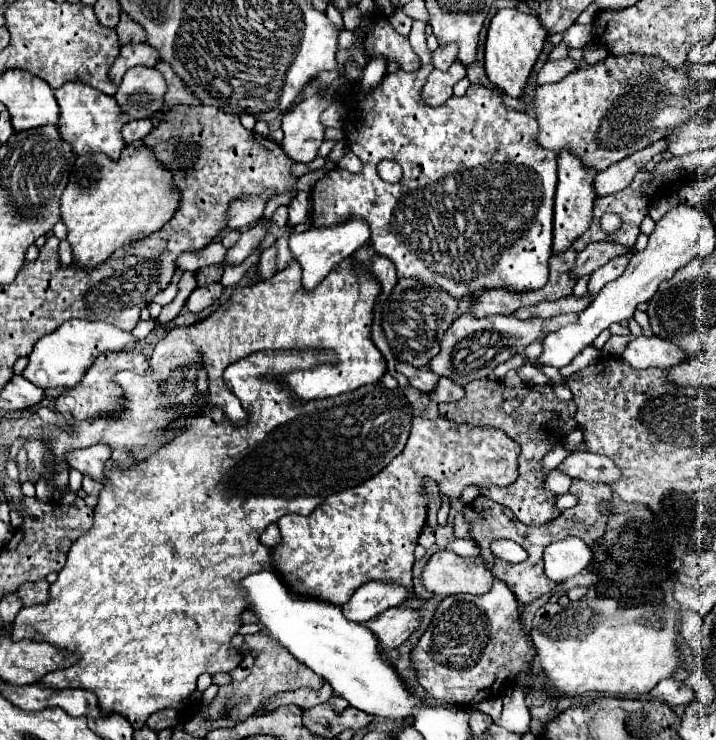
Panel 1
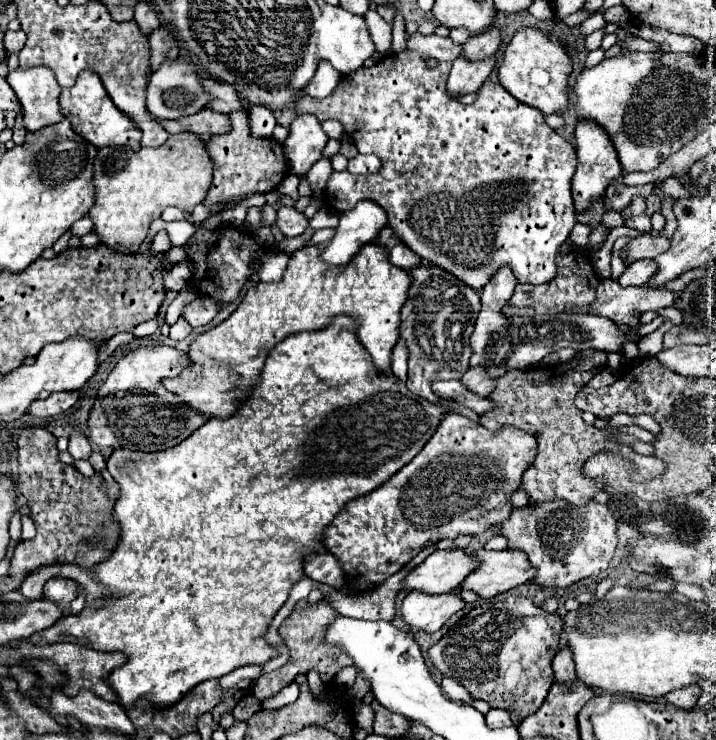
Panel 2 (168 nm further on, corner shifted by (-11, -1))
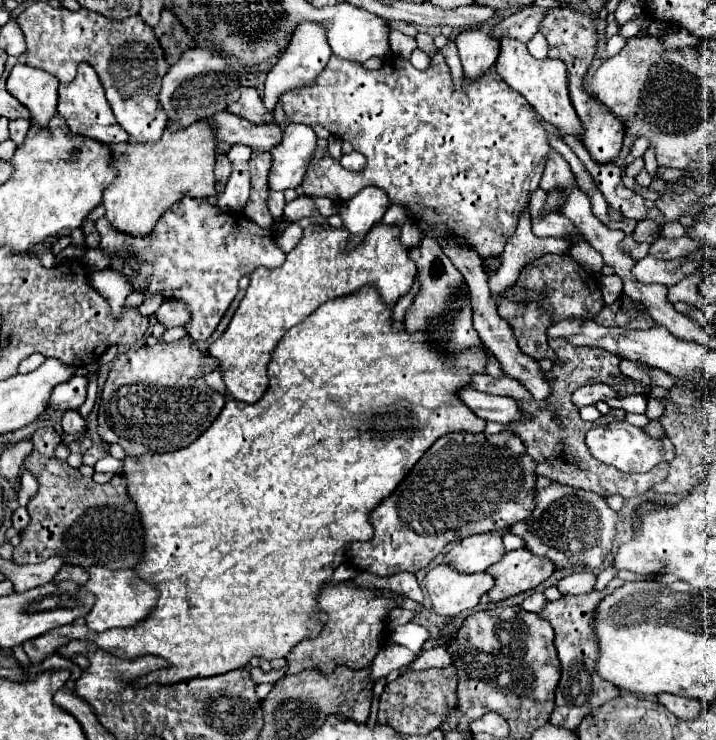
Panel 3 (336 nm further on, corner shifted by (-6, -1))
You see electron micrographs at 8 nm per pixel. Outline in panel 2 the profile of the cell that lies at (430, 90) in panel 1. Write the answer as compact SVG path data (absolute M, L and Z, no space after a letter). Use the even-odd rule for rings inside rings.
M462 56L454 62L450 78L448 78L448 92L450 96L460 96L468 92L478 92L480 86L490 76L492 68L496 64L496 58L484 58L484 60L464 60Z

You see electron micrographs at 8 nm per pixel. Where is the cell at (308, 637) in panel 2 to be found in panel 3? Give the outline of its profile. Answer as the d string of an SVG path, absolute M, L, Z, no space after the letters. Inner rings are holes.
M347 582L323 588L317 598L317 608L327 614L327 622L317 638L303 640L287 654L289 670L285 676L299 674L305 668L317 668L323 674L331 674L337 666L349 666L351 670L367 668L377 650L383 646L383 618L387 618L387 612L393 606L395 602L375 596L371 590L355 588Z

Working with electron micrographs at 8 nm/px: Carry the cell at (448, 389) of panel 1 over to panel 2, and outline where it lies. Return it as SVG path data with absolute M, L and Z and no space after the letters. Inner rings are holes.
M470 368L462 376L462 384L480 396L488 396L492 392L492 388L496 388L496 380L492 376L488 376L488 372L484 372L484 368Z

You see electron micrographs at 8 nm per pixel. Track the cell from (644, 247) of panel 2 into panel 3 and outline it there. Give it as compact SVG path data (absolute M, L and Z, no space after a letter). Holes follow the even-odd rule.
M683 236L683 238L657 238L651 242L649 246L649 254L661 260L673 260L673 258L683 258L687 256L687 252L693 252L695 248L699 248L699 244L695 244L695 240Z

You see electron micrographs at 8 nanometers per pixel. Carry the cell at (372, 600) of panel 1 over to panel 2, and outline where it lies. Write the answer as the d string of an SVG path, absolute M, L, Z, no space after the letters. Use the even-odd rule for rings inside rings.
M454 548L454 550L436 550L432 552L418 568L414 568L404 582L406 590L422 590L428 594L442 594L442 592L450 592L454 588L458 588L464 582L464 576L468 576L468 572L474 572L480 566L480 560L476 560L472 556L472 550L462 550L462 548Z

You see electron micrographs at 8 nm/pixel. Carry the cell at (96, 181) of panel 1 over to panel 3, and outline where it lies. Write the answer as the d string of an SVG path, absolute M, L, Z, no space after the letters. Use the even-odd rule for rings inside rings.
M203 122L187 128L169 124L163 138L155 144L113 144L111 166L117 170L115 180L103 192L103 208L109 224L129 236L147 236L159 216L185 196L207 198L215 194L215 136Z

